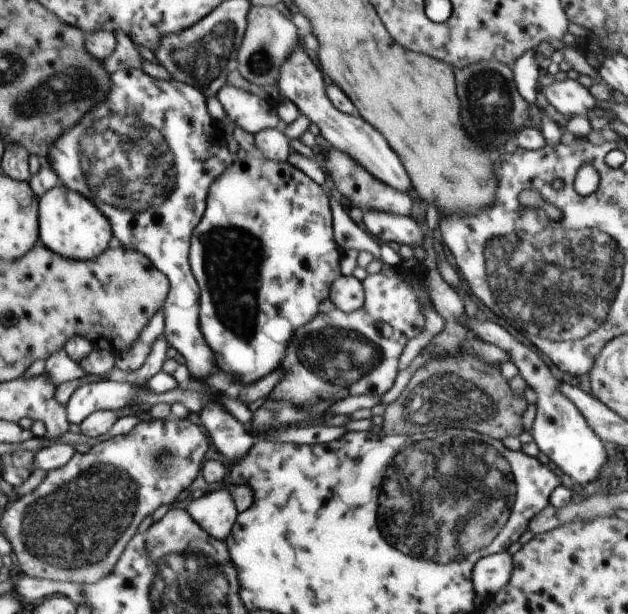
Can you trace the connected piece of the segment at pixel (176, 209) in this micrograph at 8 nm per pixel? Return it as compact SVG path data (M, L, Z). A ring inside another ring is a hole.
M134 68L119 70L119 72L115 72L115 74L110 75L110 77L111 88L103 101L104 106L91 109L77 125L67 129L66 132L54 142L53 147L49 150L49 156L44 163L57 174L59 184L70 187L70 189L77 192L77 194L82 194L85 198L90 198L97 203L99 210L102 210L102 213L106 215L113 224L114 242L122 243L124 247L130 248L131 250L137 248L136 251L139 251L139 254L147 255L147 258L150 259L153 265L158 267L160 271L163 271L163 274L166 274L167 278L170 280L170 294L169 298L167 298L167 301L162 306L164 318L163 336L165 336L167 344L175 348L175 350L185 358L185 366L187 366L190 372L192 382L197 383L197 386L199 386L201 390L209 390L209 392L217 394L218 391L215 390L215 388L211 388L209 384L205 384L205 380L207 380L211 374L215 374L215 372L219 371L219 366L217 366L217 362L215 362L215 352L211 350L211 346L207 346L207 342L205 342L205 338L203 338L203 332L201 332L201 326L199 326L199 296L201 296L201 292L193 276L188 254L191 235L194 233L195 228L197 228L201 218L203 218L203 213L206 209L206 200L211 183L217 179L218 176L221 176L228 166L233 164L234 161L231 158L232 153L227 149L223 127L218 126L211 115L209 115L206 97L203 96L203 93L197 90L195 86L176 81L175 79L157 79L157 77L151 77L144 71Z

